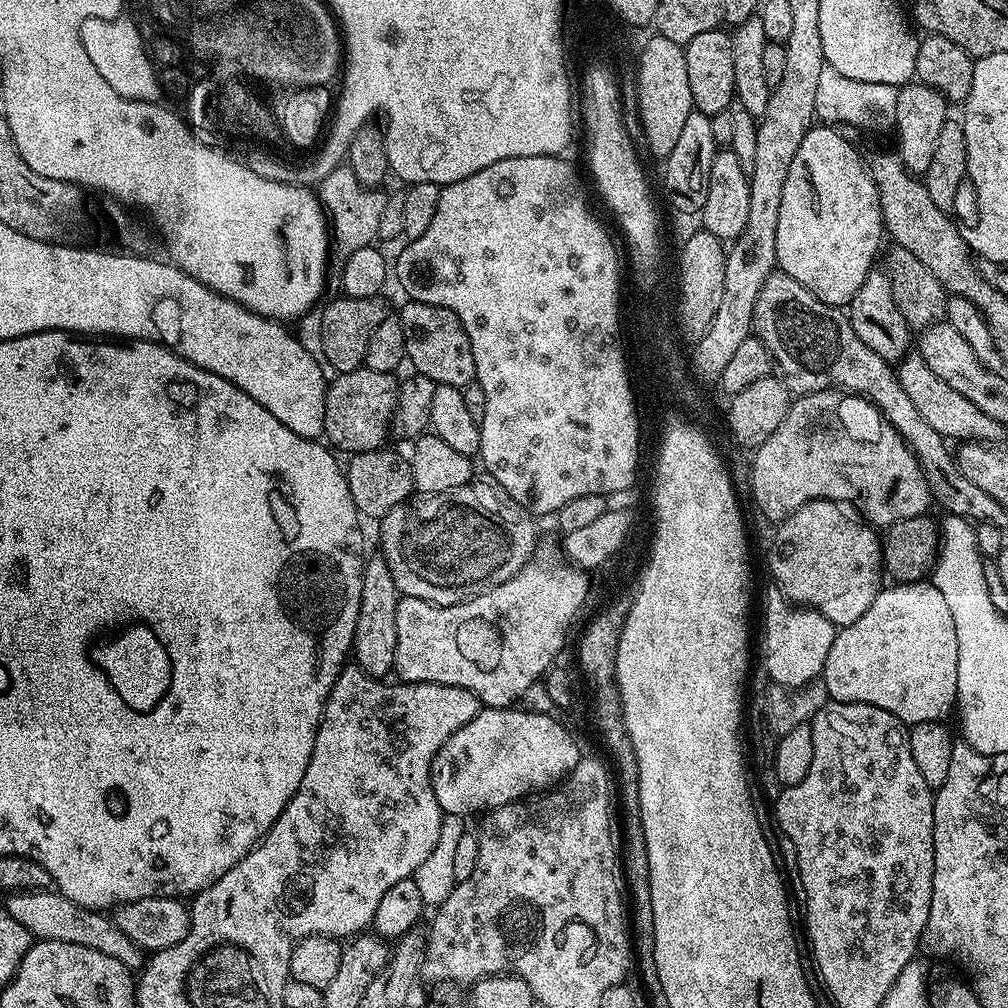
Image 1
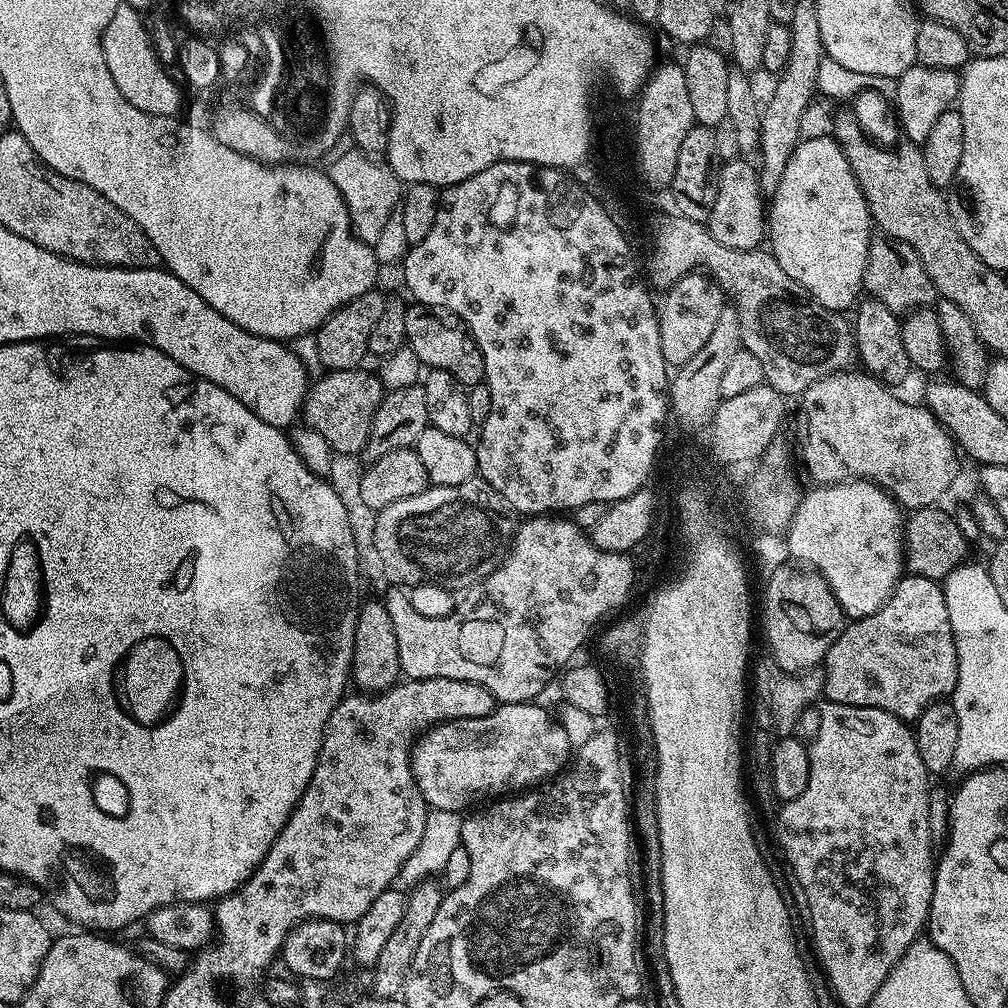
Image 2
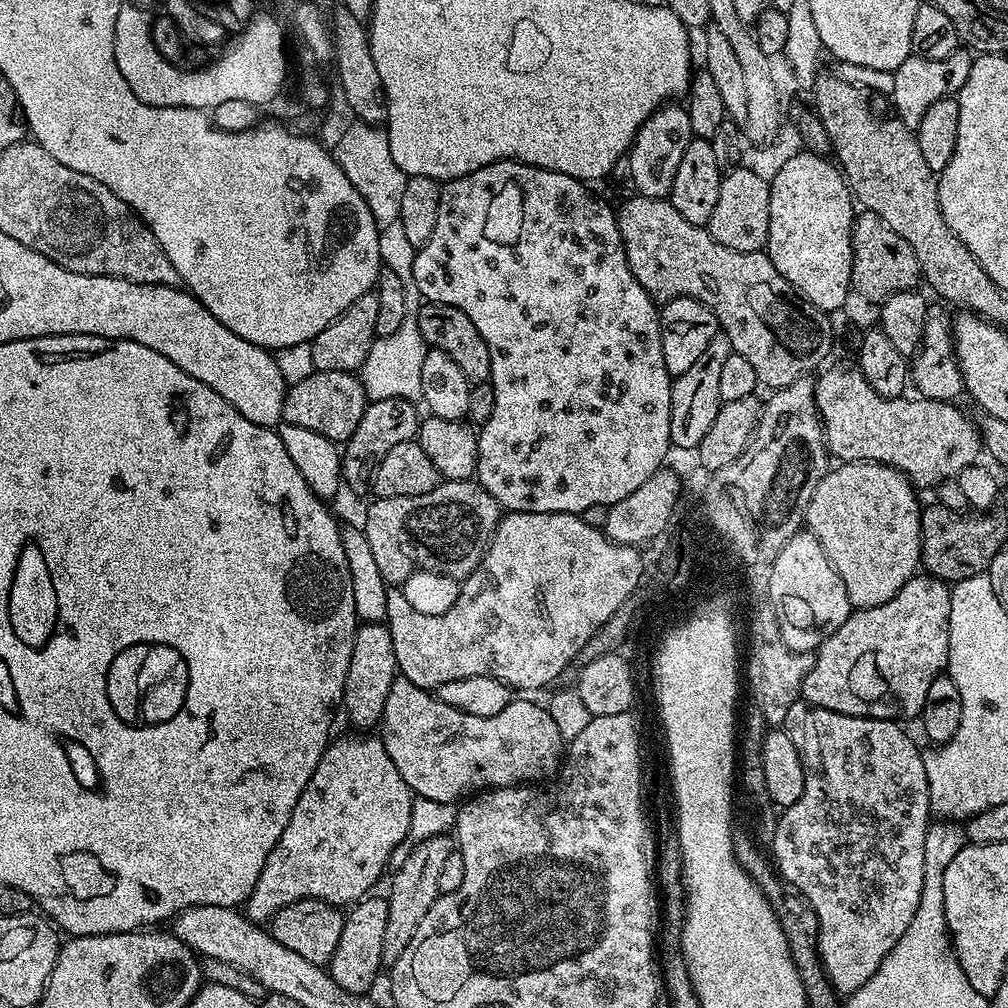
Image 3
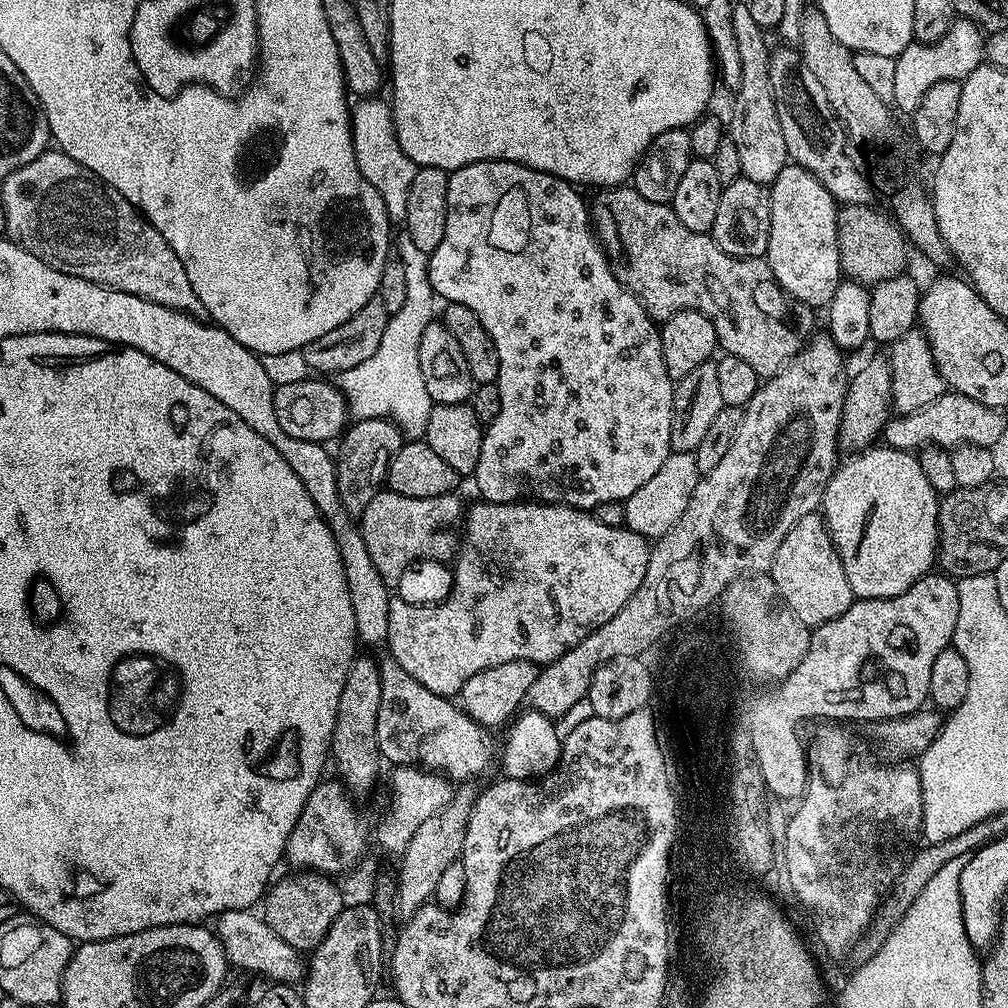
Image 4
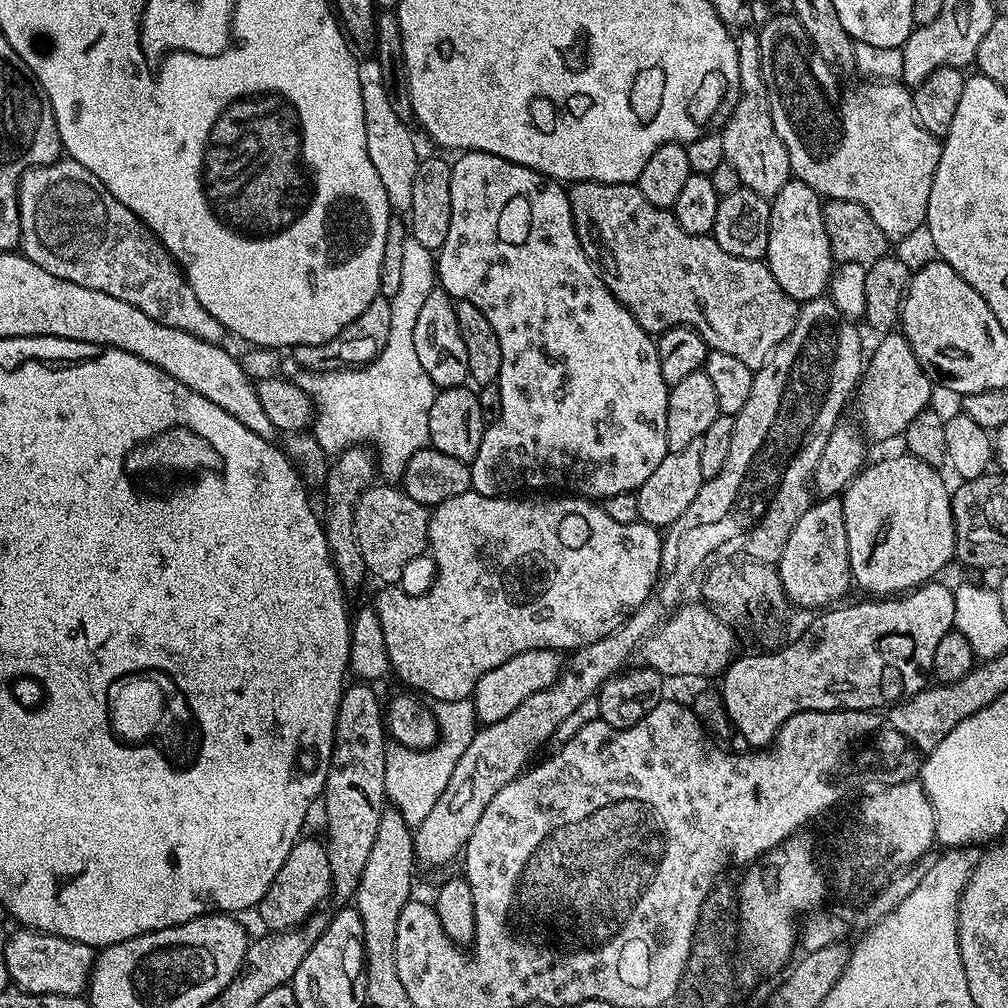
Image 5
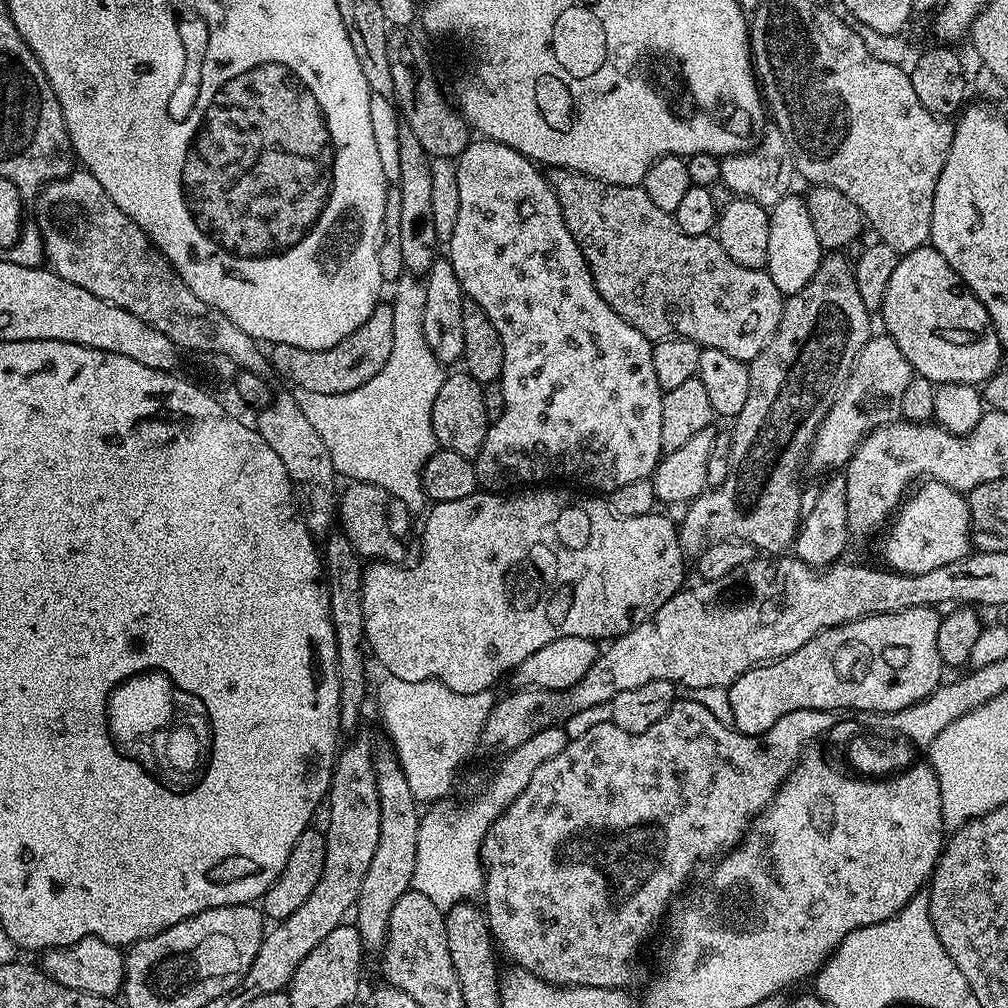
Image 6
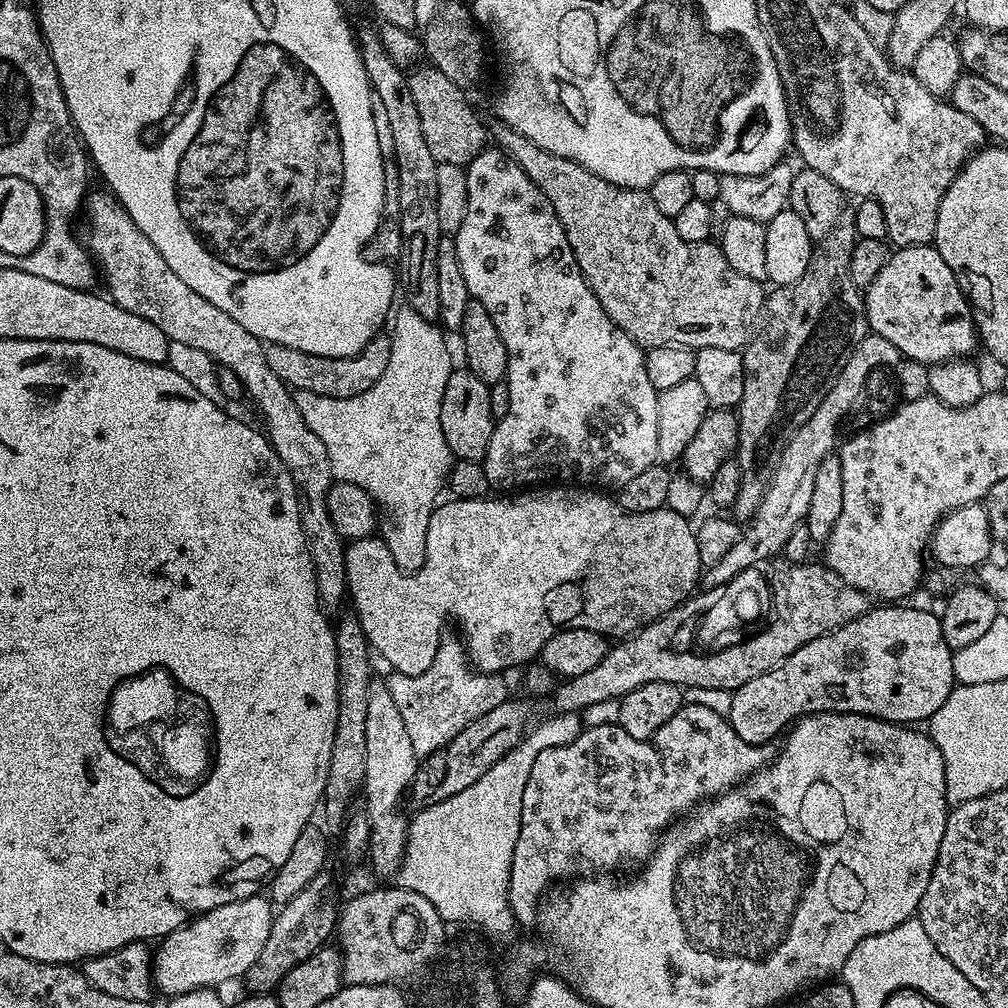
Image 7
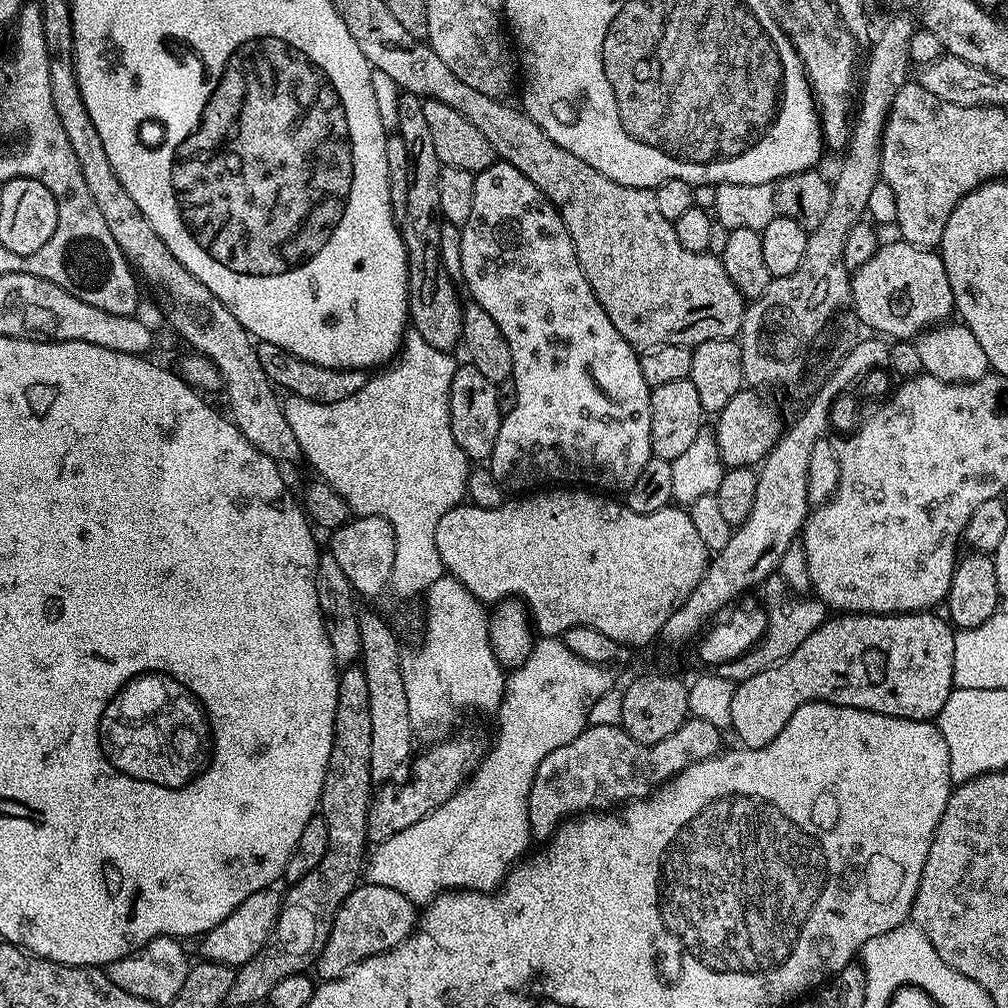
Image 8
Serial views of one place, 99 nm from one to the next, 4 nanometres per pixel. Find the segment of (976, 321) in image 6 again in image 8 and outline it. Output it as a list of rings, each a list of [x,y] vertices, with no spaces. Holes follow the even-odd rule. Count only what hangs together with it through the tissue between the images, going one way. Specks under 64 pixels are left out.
[[[884,242],[876,249],[874,258],[851,273],[851,278],[856,319],[865,329],[873,328],[873,333],[884,338],[892,336],[893,341],[911,341],[925,330],[945,323],[956,306],[946,266],[936,250]]]

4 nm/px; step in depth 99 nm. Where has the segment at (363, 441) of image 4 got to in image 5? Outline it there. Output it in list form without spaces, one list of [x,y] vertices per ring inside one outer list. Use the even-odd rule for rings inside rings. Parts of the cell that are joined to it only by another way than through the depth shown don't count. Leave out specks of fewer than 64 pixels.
[[[357,446],[348,448],[329,463],[328,476],[322,485],[322,493],[324,492],[322,523],[326,542],[332,555],[332,565],[336,567],[340,584],[346,590],[362,587],[364,579],[369,579],[370,576],[366,562],[362,558],[362,550],[358,550],[358,538],[354,534],[354,510],[358,506],[360,495],[372,487],[377,476],[377,457],[367,447]]]

